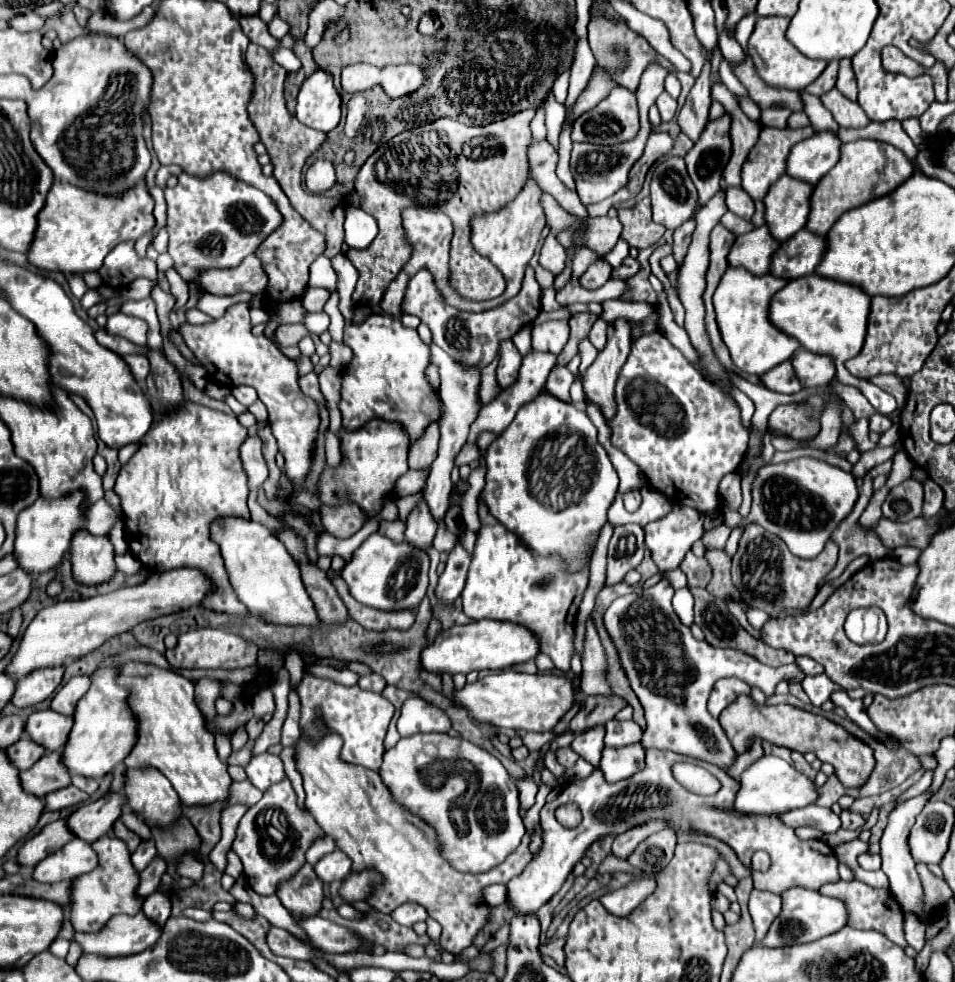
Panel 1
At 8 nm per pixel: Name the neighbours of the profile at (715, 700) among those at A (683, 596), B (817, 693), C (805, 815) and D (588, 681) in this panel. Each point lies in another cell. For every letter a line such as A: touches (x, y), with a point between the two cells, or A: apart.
A: apart
B: apart
C: apart
D: apart

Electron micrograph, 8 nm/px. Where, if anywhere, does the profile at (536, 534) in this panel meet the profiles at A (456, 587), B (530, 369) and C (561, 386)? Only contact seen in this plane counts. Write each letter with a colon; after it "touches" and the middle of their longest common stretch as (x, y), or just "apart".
A: apart
B: touches (516, 413)
C: touches (558, 398)

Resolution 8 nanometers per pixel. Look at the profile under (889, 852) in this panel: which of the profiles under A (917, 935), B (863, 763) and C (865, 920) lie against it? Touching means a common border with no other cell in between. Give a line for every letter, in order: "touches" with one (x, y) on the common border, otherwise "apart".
A: touches (912, 914)
B: apart
C: touches (896, 899)

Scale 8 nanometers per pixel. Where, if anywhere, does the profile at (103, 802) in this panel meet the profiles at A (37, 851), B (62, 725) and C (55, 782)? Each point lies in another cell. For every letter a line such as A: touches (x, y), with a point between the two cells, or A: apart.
A: touches (69, 827)
B: apart
C: apart

